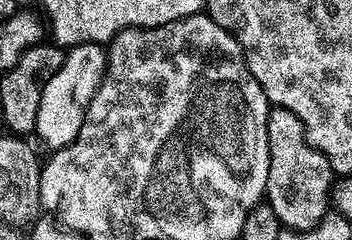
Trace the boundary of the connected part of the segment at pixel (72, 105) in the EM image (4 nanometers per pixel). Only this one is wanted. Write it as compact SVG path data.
M78 44L63 55L60 70L48 78L44 94L40 94L40 110L36 110L34 127L36 136L47 144L47 149L57 150L68 146L76 134L80 134L88 106L100 82L106 77L106 54L107 49L101 44Z

